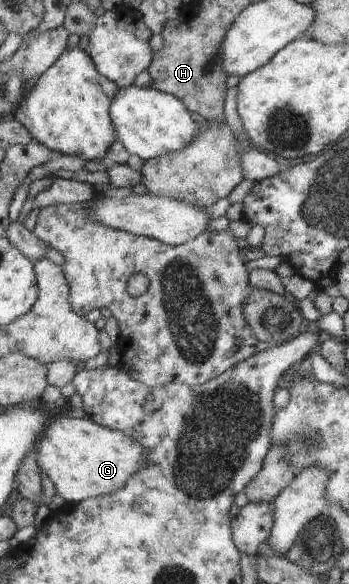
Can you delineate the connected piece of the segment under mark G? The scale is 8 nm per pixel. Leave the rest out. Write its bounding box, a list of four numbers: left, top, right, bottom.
[36,414,151,504]

